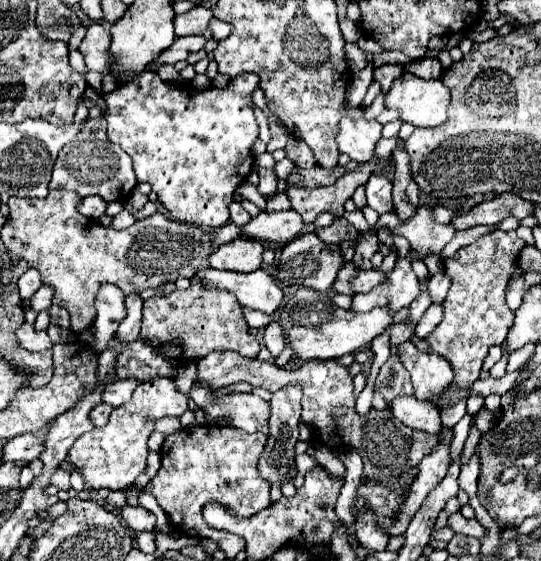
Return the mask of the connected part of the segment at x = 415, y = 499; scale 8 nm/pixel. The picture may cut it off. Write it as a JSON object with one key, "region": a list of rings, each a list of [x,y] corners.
{"region":[[[443,428],[441,430],[441,440],[435,446],[435,450],[421,460],[419,474],[409,488],[409,494],[407,494],[403,506],[401,506],[399,518],[387,530],[389,536],[399,536],[399,534],[405,532],[405,528],[409,526],[409,520],[413,518],[413,512],[417,512],[417,508],[423,504],[429,490],[435,488],[437,482],[441,482],[441,476],[445,476],[445,472],[449,468],[449,462],[451,462],[449,460],[451,440],[453,440],[453,428]]]}

